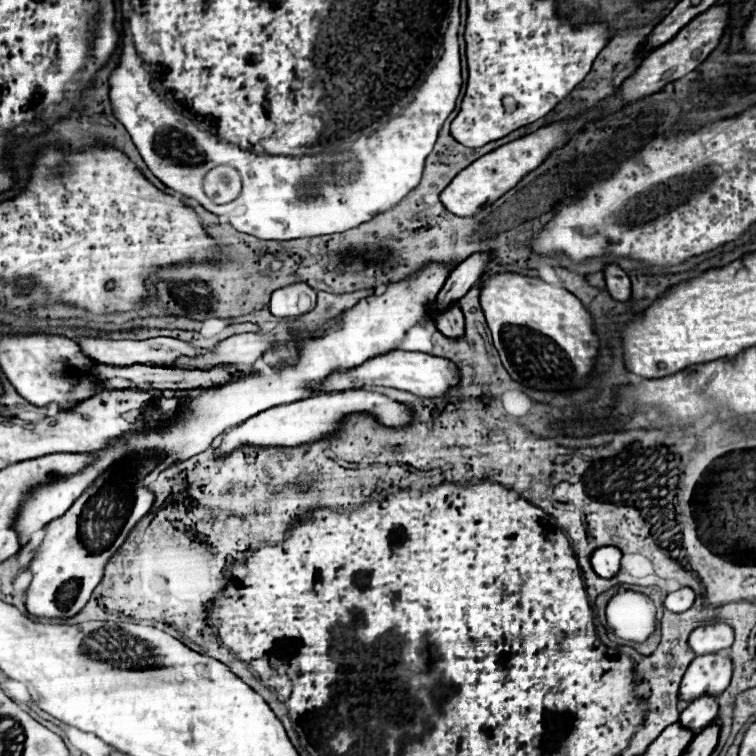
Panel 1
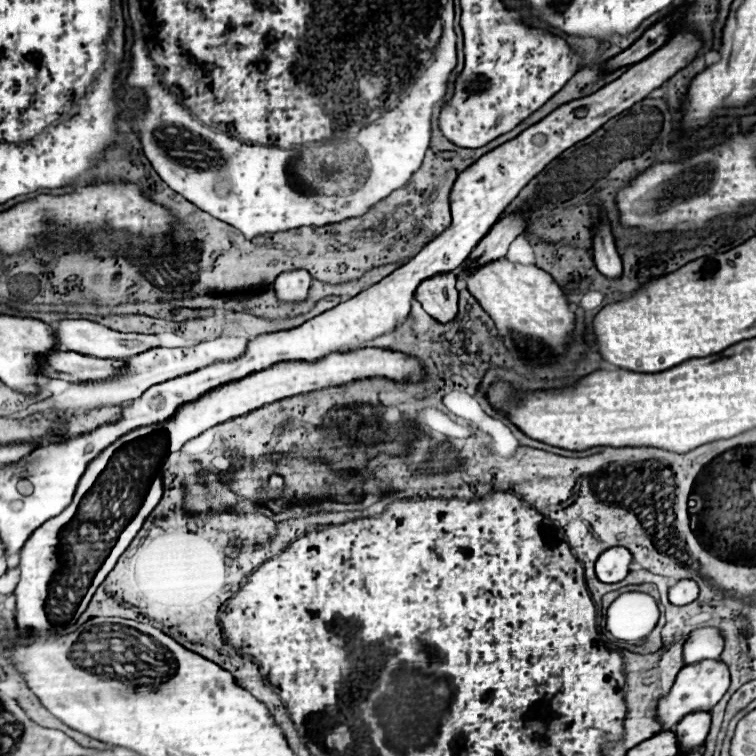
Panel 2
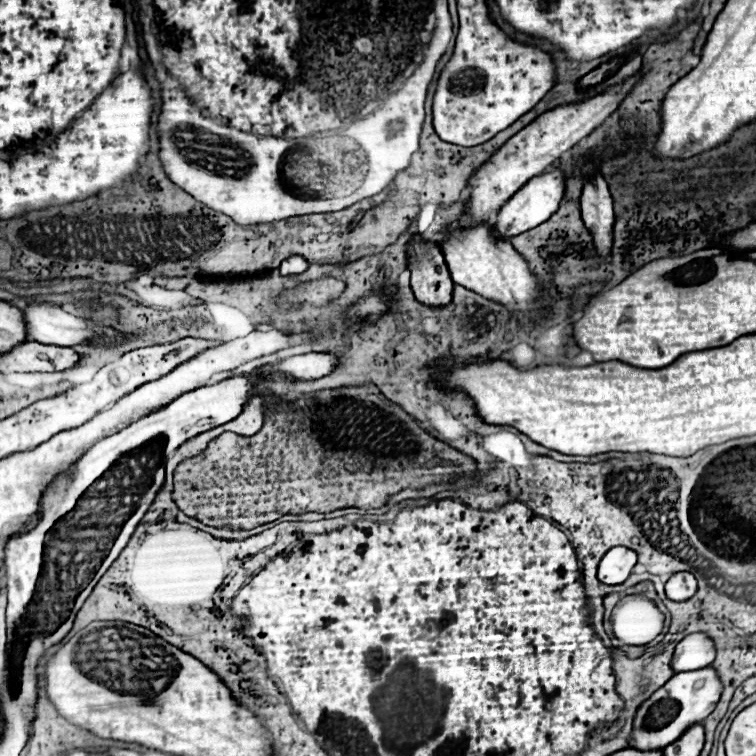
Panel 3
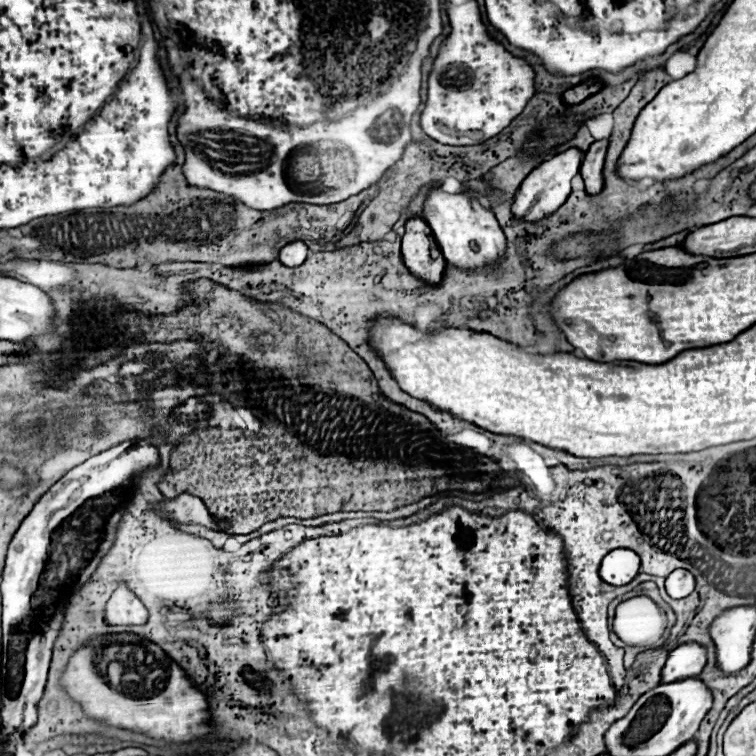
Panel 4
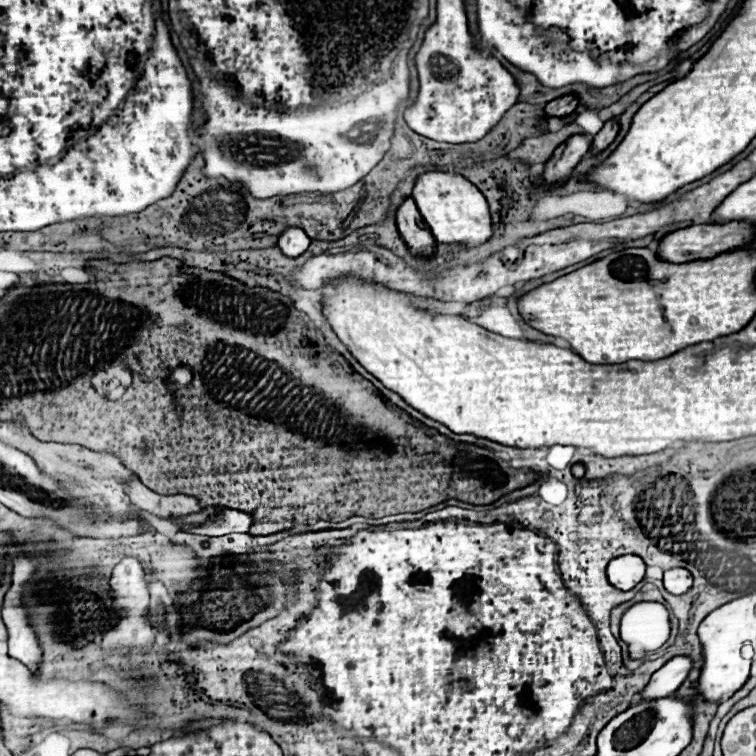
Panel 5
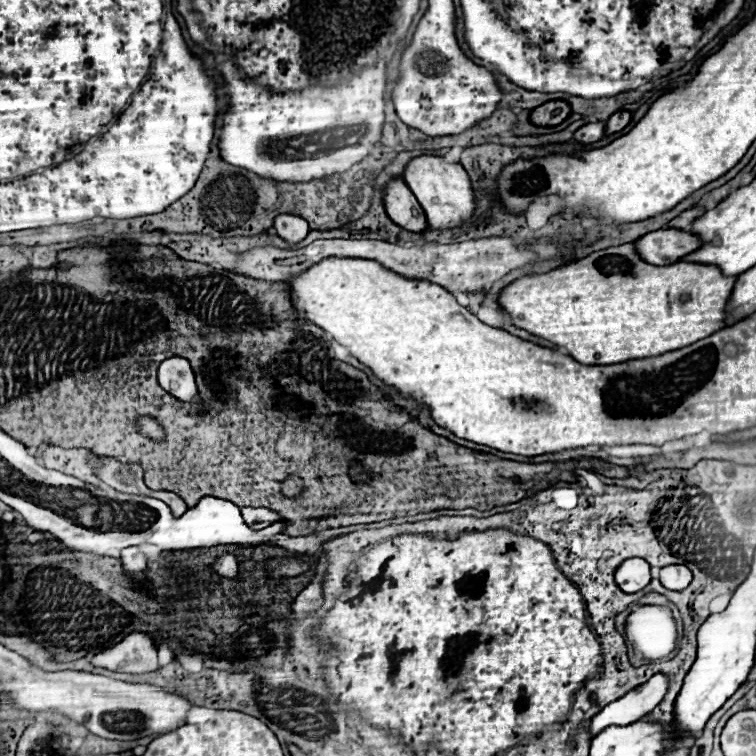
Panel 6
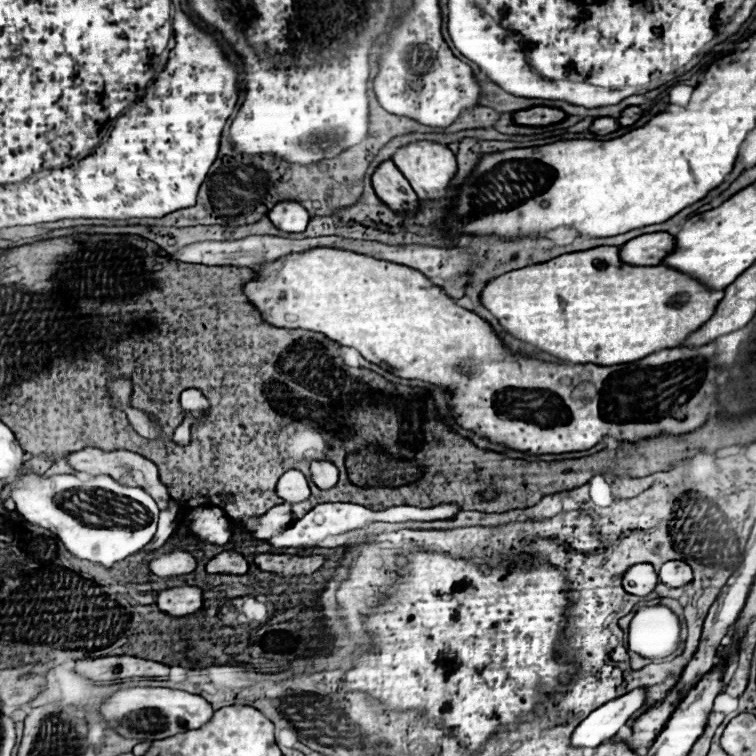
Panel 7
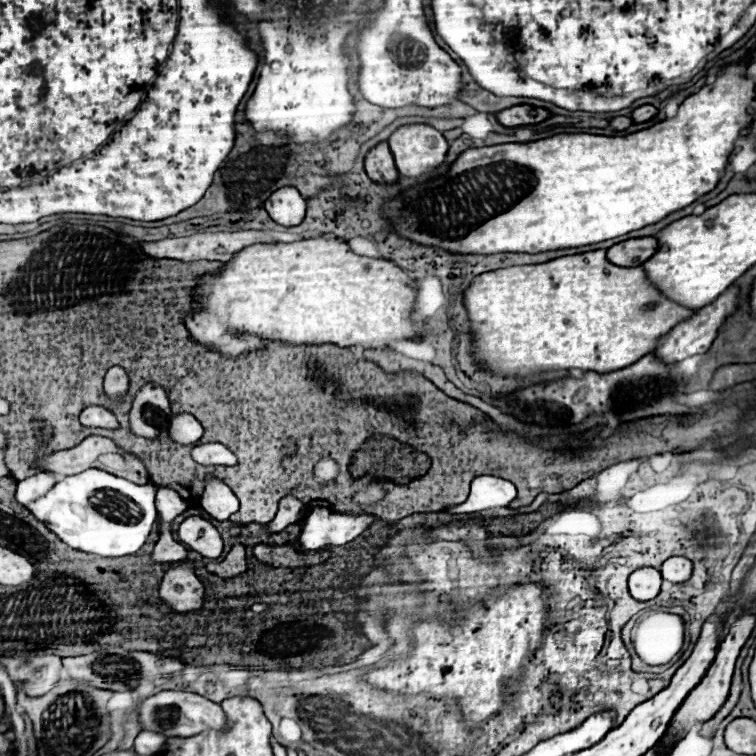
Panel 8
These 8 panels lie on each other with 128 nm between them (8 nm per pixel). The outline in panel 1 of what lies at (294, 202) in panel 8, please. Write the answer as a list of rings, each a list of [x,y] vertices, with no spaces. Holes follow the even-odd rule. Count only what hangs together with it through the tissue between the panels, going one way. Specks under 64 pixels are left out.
[[[292,284],[272,292],[270,312],[278,318],[296,318],[316,306],[316,292],[308,284]]]

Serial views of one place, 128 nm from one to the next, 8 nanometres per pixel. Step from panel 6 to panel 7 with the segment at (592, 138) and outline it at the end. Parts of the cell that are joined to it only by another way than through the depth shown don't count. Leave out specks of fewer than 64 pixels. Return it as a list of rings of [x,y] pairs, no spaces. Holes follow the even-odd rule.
[[[606,116],[606,118],[596,118],[594,124],[590,126],[590,132],[594,132],[594,134],[602,134],[602,136],[604,136],[604,134],[610,134],[610,132],[614,132],[614,130],[618,130],[618,128],[620,128],[618,120]]]

